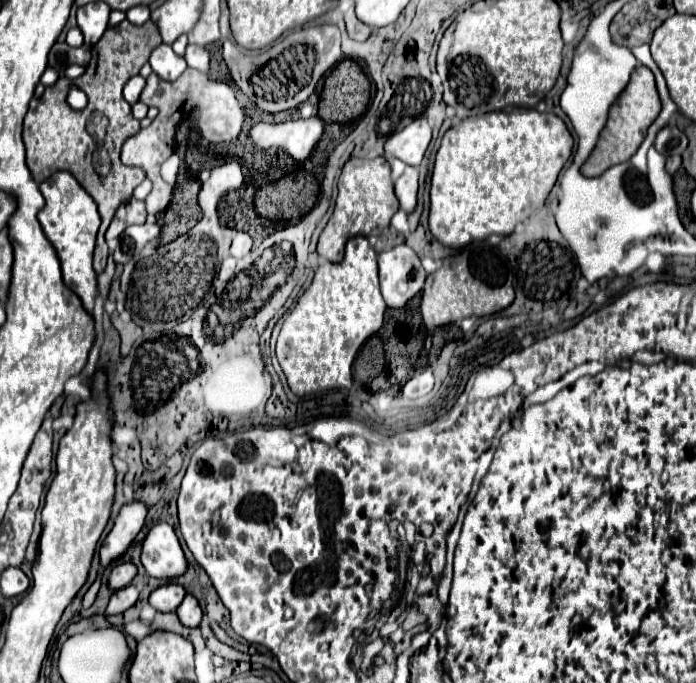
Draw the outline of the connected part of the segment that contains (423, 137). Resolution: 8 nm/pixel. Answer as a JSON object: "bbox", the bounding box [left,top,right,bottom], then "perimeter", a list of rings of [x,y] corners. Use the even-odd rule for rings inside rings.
{"bbox":[385,117,431,167],"perimeter":[[[419,117],[415,119],[415,123],[409,123],[403,131],[395,133],[385,143],[385,151],[401,159],[403,163],[417,167],[423,161],[429,141],[431,141],[431,127],[423,117]]]}

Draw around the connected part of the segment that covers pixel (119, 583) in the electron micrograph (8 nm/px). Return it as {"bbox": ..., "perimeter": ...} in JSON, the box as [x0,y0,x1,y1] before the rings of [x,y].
{"bbox":[107,563,137,591],"perimeter":[[[121,563],[115,565],[107,577],[107,587],[111,591],[117,591],[121,587],[127,587],[131,583],[131,579],[137,575],[137,567],[133,563]]]}

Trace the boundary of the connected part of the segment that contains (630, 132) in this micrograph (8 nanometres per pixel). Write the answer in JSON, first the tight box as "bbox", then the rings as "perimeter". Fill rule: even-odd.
{"bbox":[581,65,661,177],"perimeter":[[[639,65],[631,75],[629,87],[613,103],[613,107],[609,111],[609,121],[607,121],[591,157],[581,167],[581,173],[585,177],[599,177],[609,167],[629,161],[635,155],[635,151],[639,149],[639,145],[643,143],[643,139],[647,135],[647,129],[657,119],[659,111],[661,111],[661,101],[659,101],[659,93],[657,93],[657,87],[655,87],[655,77],[647,67]]]}

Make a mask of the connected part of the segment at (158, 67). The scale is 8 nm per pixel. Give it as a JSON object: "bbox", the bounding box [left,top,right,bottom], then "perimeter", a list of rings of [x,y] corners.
{"bbox":[149,43,187,81],"perimeter":[[[161,43],[157,49],[153,49],[153,53],[149,57],[149,65],[165,81],[175,81],[187,69],[185,59],[175,55],[171,45],[165,45],[165,43]]]}

